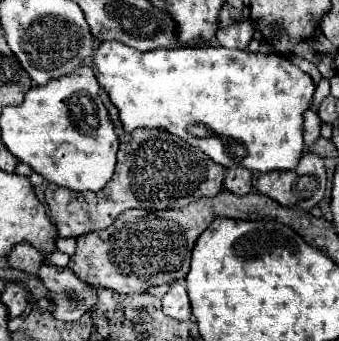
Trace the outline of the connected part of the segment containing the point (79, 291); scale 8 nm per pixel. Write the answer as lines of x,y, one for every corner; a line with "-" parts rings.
43,265
39,269
39,277
49,289
49,297
53,299
51,313
61,321
77,321
87,309
93,307
95,295
89,293
89,285
79,281
71,269
55,269

